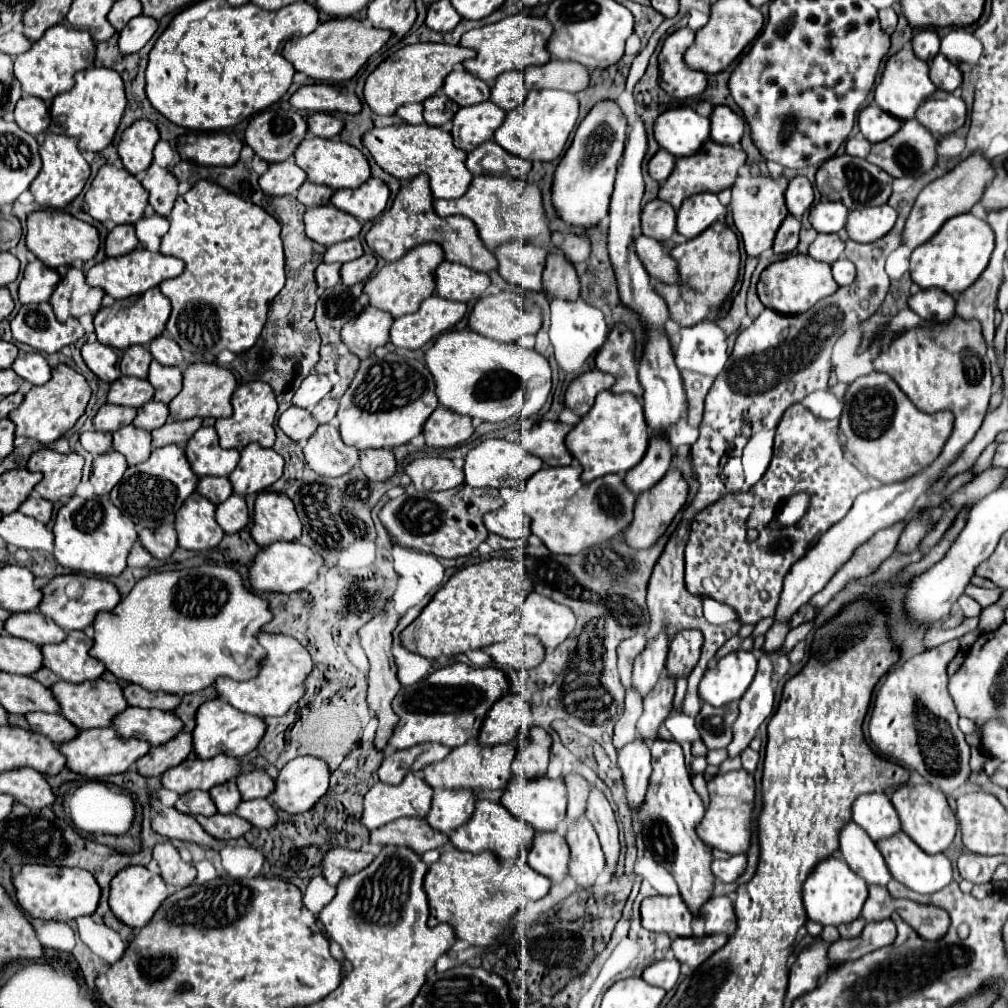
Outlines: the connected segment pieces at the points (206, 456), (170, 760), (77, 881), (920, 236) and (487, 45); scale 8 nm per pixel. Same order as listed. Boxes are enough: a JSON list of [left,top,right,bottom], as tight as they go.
[[185,427,239,477],[139,731,191,777],[13,865,101,921],[901,153,993,249],[459,13,553,83]]

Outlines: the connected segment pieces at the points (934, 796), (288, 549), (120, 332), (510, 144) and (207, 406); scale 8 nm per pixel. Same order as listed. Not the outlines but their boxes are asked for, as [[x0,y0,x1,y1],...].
[[891,785,957,855],[249,541,323,593],[95,287,171,349],[495,89,579,161],[169,361,237,421]]

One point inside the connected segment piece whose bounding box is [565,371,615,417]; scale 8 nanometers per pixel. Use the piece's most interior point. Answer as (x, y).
(580, 395)

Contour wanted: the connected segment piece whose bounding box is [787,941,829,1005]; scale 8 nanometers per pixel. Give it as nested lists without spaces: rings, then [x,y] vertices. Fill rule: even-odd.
[[[817,941],[813,945],[805,947],[797,955],[797,961],[791,965],[791,973],[789,973],[789,989],[787,989],[789,1005],[797,997],[801,997],[807,991],[813,991],[817,987],[819,975],[825,973],[829,967],[827,947],[829,947],[829,943]]]

